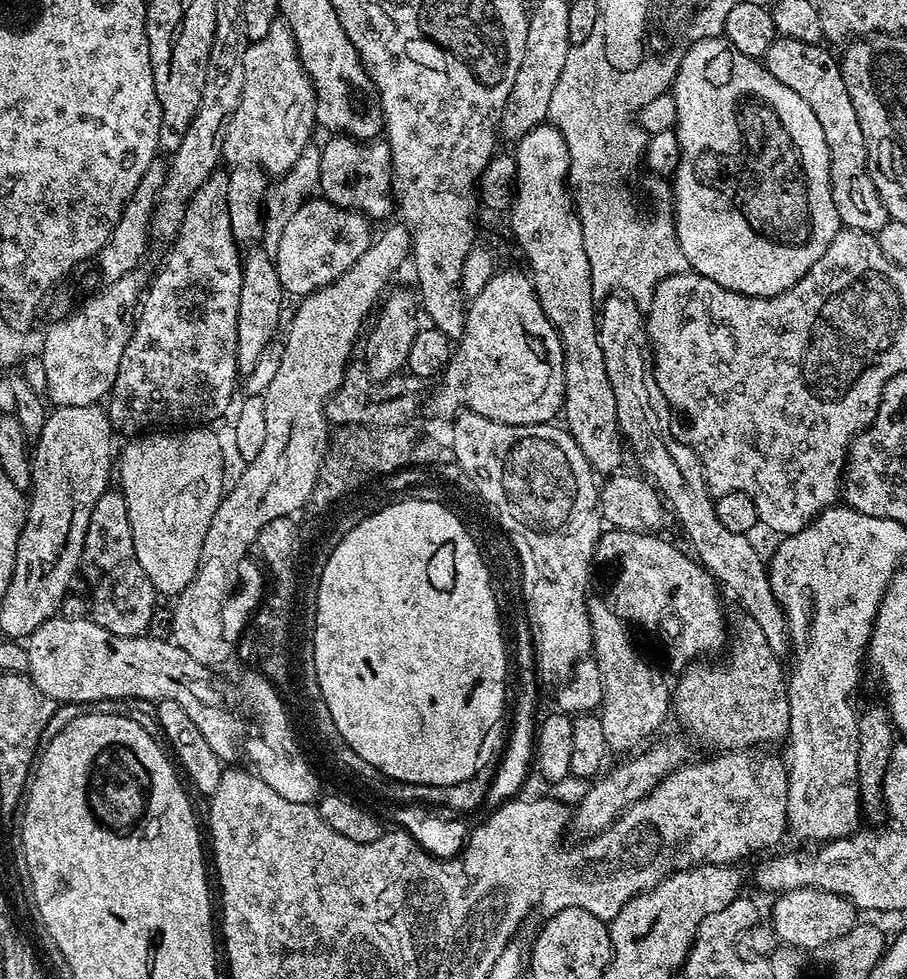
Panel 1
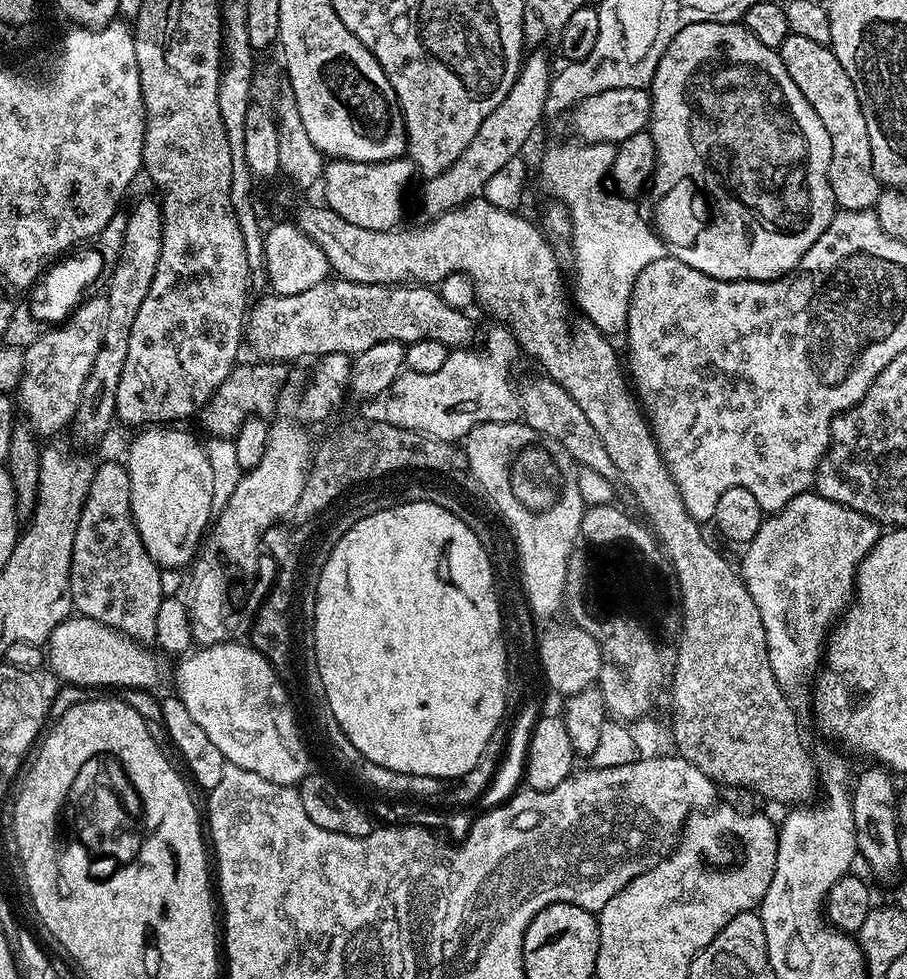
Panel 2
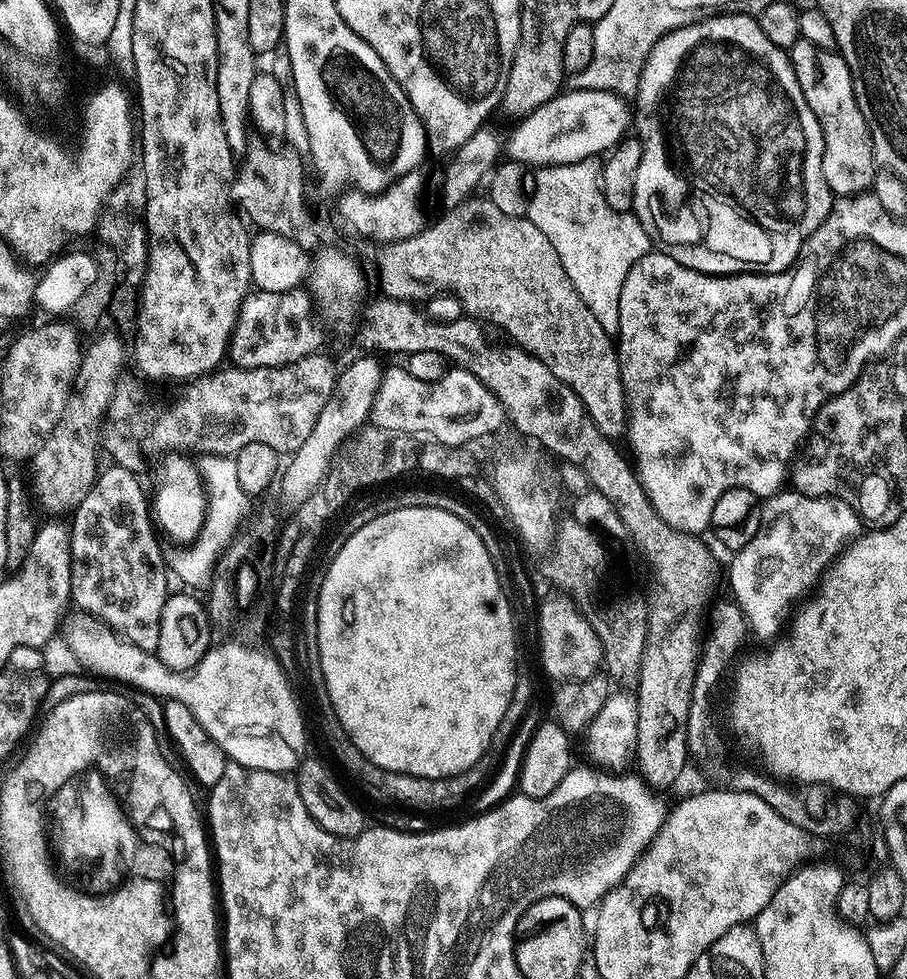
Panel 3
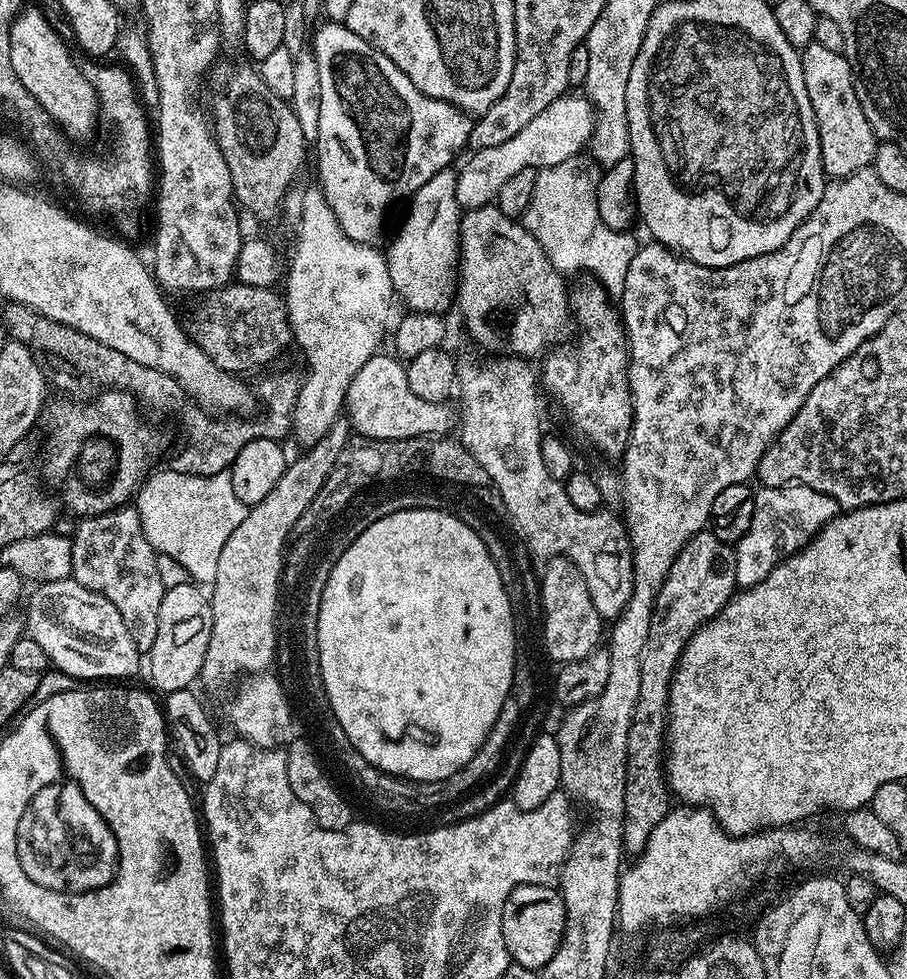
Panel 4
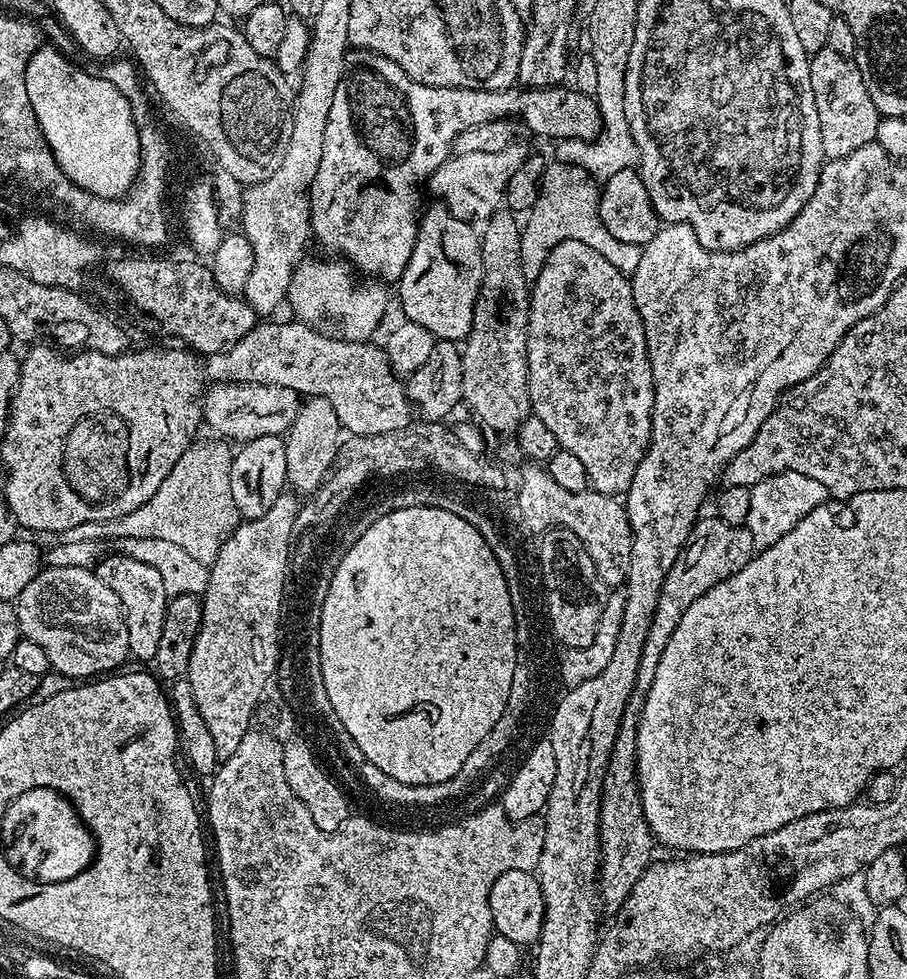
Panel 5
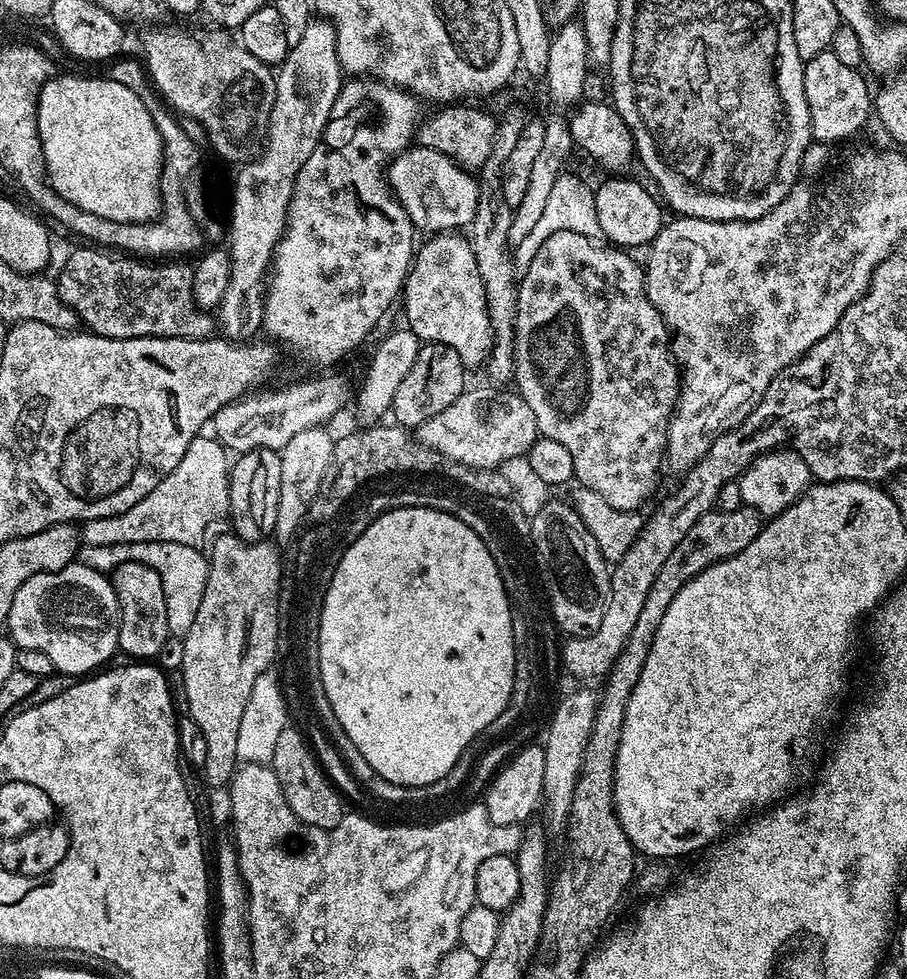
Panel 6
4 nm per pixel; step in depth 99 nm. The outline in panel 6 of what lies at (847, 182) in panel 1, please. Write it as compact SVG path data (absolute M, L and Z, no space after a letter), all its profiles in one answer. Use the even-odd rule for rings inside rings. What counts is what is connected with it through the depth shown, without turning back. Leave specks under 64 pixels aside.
M830 50L805 60L802 86L806 90L813 141L832 146L835 140L848 140L867 122L868 115L873 115L874 96L871 91L868 93L863 75L860 68L846 66Z

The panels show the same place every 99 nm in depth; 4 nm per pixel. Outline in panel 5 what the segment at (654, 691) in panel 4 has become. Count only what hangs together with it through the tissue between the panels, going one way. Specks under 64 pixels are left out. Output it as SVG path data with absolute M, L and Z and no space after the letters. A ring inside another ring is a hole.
M715 514L701 515L688 535L688 541L682 546L674 566L666 574L662 582L662 590L658 594L658 604L654 606L654 620L650 622L650 634L646 634L646 646L642 646L642 658L638 662L638 678L634 682L634 690L630 690L630 698L626 702L626 708L622 714L622 720L618 726L618 732L614 738L614 746L610 750L608 765L604 771L604 785L600 791L600 850L602 863L598 877L598 896L601 901L609 904L612 910L619 908L621 902L628 897L630 890L634 888L634 882L642 876L642 870L646 870L654 859L654 837L650 826L644 817L642 802L640 801L640 785L636 782L636 739L638 738L638 722L644 709L646 694L650 690L650 682L654 680L654 670L658 668L658 658L662 650L666 648L666 642L670 640L670 634L674 632L674 626L678 624L678 618L686 612L686 606L694 602L706 590L710 590L720 580L730 578L742 566L746 566L754 555L752 536L747 528L739 524L728 524Z

